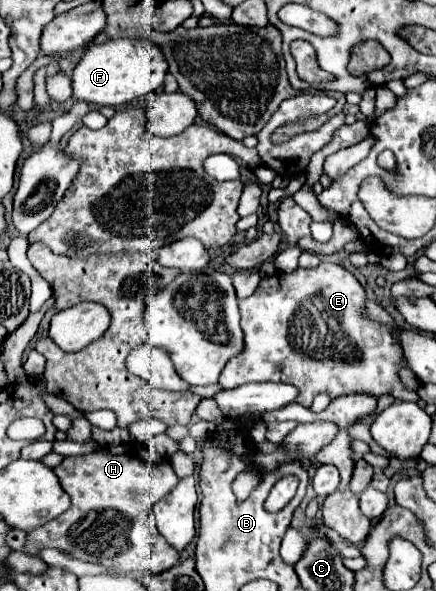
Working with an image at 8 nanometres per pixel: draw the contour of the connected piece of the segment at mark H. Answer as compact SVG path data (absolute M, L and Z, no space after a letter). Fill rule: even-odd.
M119 445L79 457L67 457L55 467L55 473L61 487L71 497L71 509L29 531L23 549L25 555L35 557L41 549L53 547L75 559L97 563L117 573L147 575L163 573L179 563L179 551L159 535L153 517L153 505L179 483L167 459L145 463L131 455L125 445ZM141 493L147 493L147 499L141 499Z

